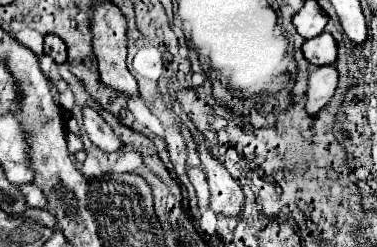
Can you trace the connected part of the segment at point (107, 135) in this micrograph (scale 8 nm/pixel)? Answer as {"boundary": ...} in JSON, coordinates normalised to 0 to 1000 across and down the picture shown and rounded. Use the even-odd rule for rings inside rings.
{"boundary":[[[228,425],[228,433],[218,433],[218,474],[223,474],[223,530],[233,538],[233,555],[249,587],[260,587],[281,619],[318,603],[324,579],[313,579],[302,530],[292,530],[292,506],[260,466],[260,449],[249,449],[244,433]]]}

